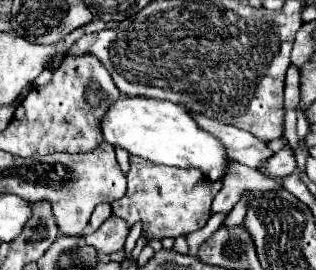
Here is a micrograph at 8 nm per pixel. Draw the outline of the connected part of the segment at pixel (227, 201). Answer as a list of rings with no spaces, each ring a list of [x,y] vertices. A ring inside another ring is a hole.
[[[232,161],[228,167],[228,175],[222,179],[222,189],[212,201],[212,213],[230,213],[246,189],[274,191],[274,189],[280,189],[280,183],[256,169],[250,169],[246,165]]]

